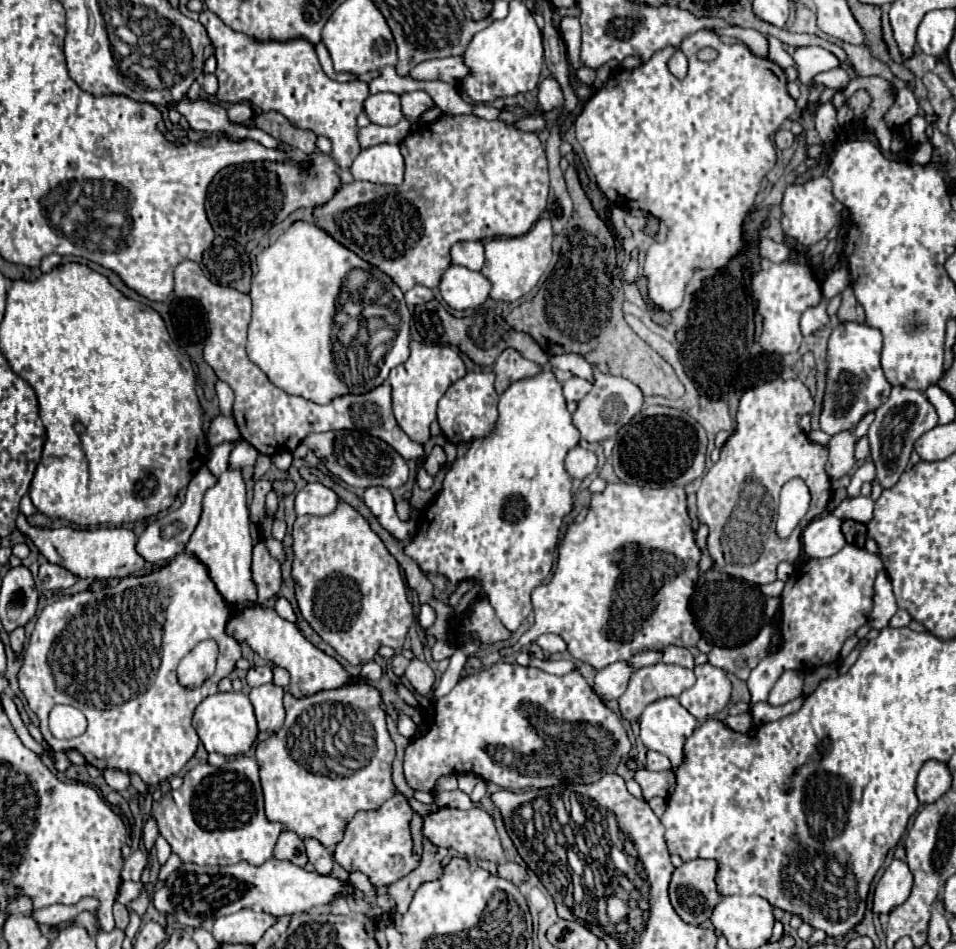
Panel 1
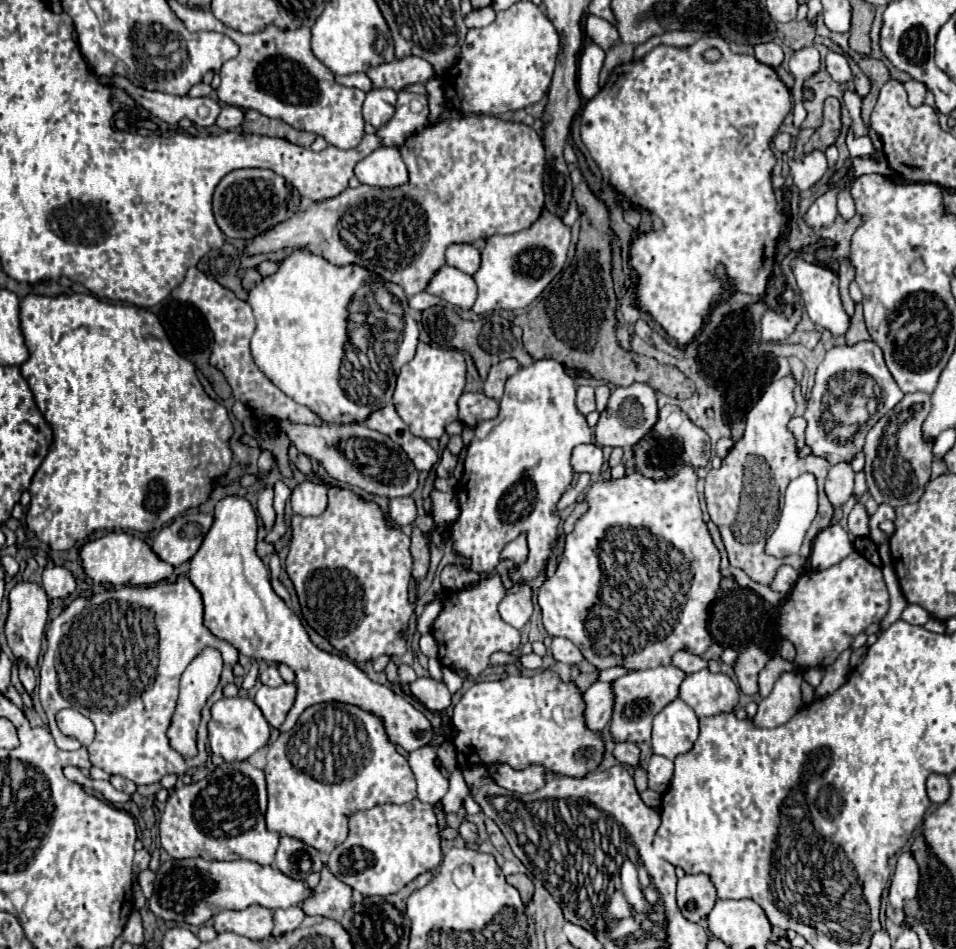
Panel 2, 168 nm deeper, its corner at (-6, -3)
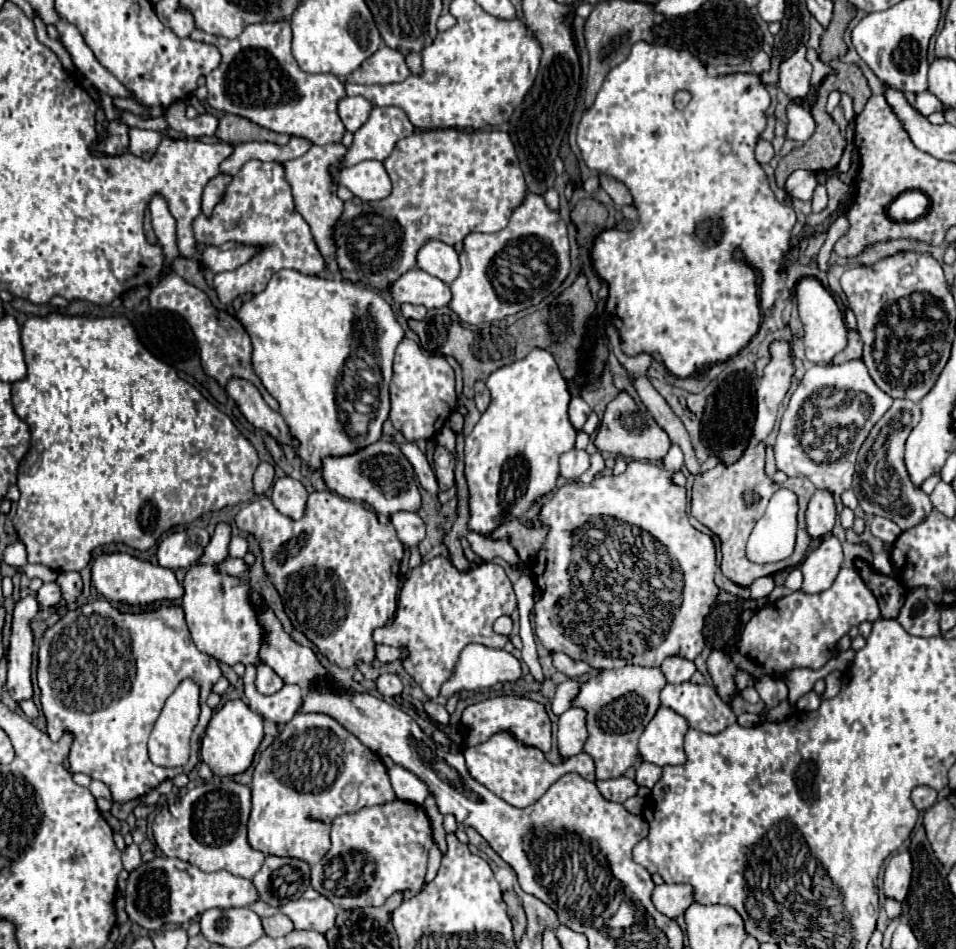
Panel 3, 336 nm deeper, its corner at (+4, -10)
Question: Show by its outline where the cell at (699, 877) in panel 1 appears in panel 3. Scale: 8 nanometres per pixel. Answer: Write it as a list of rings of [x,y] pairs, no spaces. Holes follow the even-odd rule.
[[[660,885],[652,893],[656,909],[670,919],[684,915],[684,911],[694,903],[694,889],[690,885]]]

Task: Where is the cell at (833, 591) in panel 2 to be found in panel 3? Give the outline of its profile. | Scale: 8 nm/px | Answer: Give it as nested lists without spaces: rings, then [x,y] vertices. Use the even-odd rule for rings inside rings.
[[[840,569],[830,589],[816,595],[794,591],[760,609],[746,623],[738,643],[728,655],[722,651],[712,651],[708,659],[708,671],[714,679],[718,695],[728,699],[734,691],[732,675],[736,669],[746,669],[750,675],[784,675],[794,667],[820,669],[836,655],[836,643],[848,635],[854,625],[864,621],[874,623],[878,619],[878,601],[860,575],[854,569]]]

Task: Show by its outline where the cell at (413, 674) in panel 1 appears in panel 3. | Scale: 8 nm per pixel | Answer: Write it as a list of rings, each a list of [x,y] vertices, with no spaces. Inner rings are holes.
[[[426,701],[424,703],[424,711],[426,711],[426,715],[432,719],[432,721],[436,721],[436,723],[440,723],[440,725],[446,725],[448,723],[448,711],[446,711],[446,707],[444,705],[440,705],[440,703],[434,703],[434,701]]]

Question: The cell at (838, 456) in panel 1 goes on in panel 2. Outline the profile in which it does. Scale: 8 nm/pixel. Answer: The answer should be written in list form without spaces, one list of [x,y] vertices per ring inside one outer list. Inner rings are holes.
[[[836,464],[830,468],[828,476],[826,476],[826,496],[832,504],[832,508],[842,508],[848,498],[852,496],[852,488],[854,488],[854,470],[850,464]]]

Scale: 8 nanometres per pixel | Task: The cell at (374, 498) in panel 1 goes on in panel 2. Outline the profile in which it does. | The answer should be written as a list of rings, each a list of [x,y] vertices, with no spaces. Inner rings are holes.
[[[406,496],[406,498],[390,500],[390,518],[394,520],[394,524],[398,524],[398,526],[414,524],[416,516],[418,516],[418,512],[416,512],[414,498]]]

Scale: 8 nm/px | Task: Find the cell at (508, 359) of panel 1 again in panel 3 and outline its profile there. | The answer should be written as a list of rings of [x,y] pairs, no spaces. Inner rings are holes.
[[[476,381],[474,391],[476,391],[476,397],[474,397],[476,407],[478,407],[480,413],[484,413],[486,407],[488,407],[488,403],[490,403],[490,391],[488,391],[488,387],[486,387],[484,381]]]

